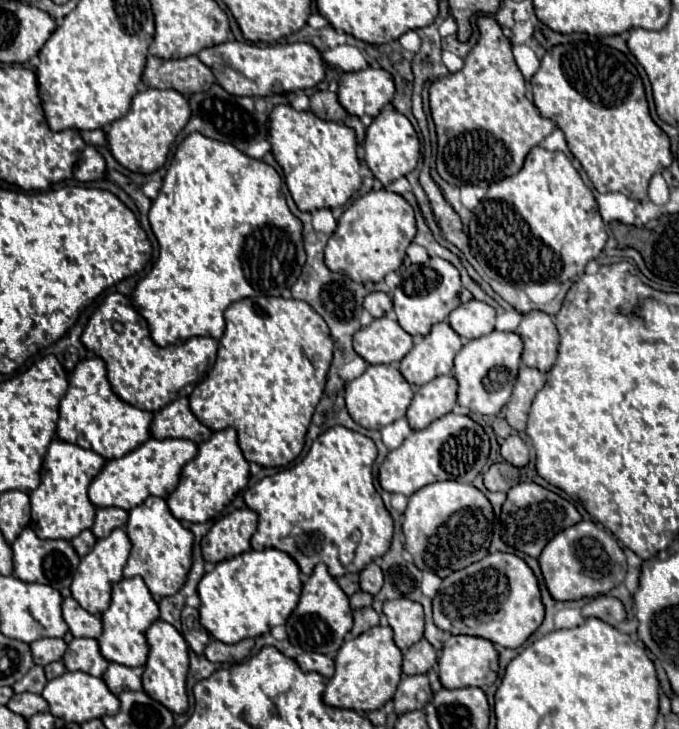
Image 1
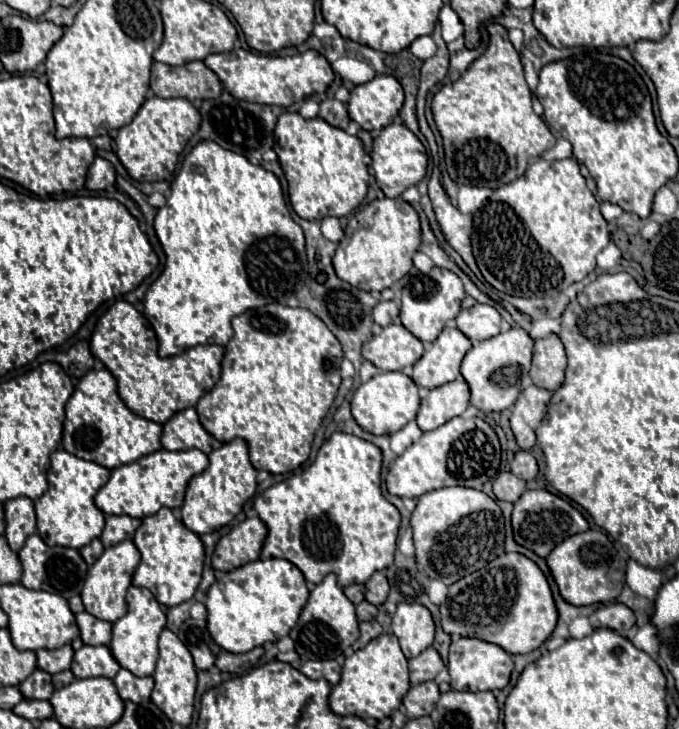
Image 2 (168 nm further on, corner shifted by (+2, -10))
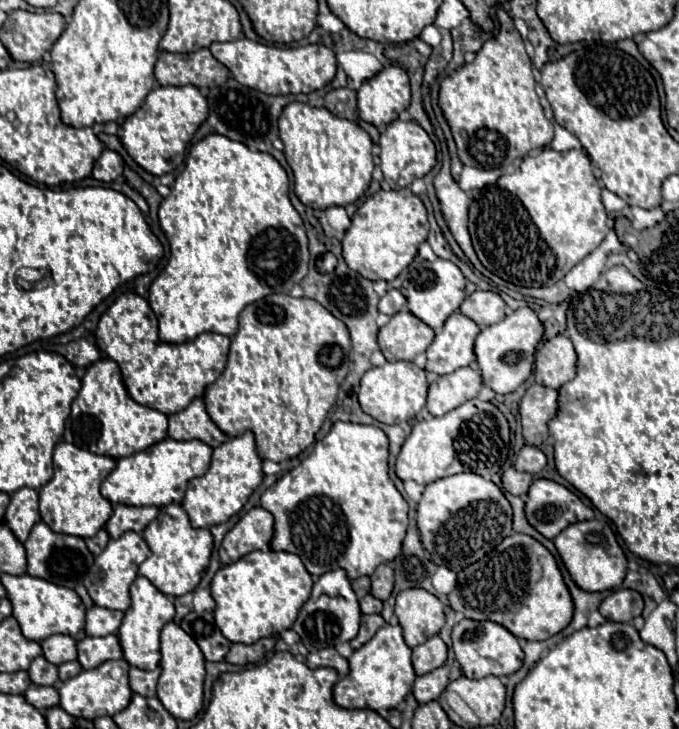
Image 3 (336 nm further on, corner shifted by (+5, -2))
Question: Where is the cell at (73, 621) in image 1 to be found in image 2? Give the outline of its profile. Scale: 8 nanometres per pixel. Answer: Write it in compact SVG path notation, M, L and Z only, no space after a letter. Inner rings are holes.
M88 612L76 614L76 622L78 622L80 638L84 644L90 644L90 646L110 644L110 640L112 640L112 624L110 622L98 620Z

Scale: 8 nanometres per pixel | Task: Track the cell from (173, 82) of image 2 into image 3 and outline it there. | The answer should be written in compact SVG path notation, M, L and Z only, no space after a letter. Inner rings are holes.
M207 48L185 54L159 52L155 64L155 78L161 86L195 86L215 88L225 84L229 70L213 58Z

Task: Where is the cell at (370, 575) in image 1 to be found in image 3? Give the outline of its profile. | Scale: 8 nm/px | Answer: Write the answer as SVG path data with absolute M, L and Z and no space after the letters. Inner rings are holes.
M381 564L371 576L371 596L387 600L393 590L393 570L387 564Z

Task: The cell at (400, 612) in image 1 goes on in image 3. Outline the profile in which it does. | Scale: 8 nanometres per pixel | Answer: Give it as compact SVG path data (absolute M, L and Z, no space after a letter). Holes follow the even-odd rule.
M411 588L397 594L395 616L399 618L403 638L409 648L415 648L427 638L439 634L445 624L443 604L421 588Z

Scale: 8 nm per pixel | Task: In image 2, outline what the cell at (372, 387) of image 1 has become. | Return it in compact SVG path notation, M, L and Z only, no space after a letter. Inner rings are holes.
M380 372L368 382L360 384L352 398L352 416L366 432L372 432L376 436L392 436L400 428L404 428L410 420L416 418L418 408L420 408L418 384L404 372Z

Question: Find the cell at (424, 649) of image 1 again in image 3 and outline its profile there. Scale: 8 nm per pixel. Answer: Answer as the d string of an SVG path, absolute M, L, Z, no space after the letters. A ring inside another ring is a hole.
M431 636L425 644L413 648L413 668L417 676L423 676L443 666L445 660L447 660L447 646L439 636Z

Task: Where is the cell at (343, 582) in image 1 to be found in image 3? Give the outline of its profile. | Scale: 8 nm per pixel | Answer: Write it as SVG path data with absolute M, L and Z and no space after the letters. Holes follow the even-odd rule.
M359 576L359 578L355 578L355 580L351 582L351 586L353 586L355 594L361 598L361 596L369 594L369 588L371 588L371 580L369 580L367 576Z

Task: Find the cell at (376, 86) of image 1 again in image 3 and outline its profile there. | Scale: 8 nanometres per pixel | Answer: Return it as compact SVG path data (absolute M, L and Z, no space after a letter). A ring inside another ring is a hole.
M387 66L357 90L359 118L383 128L409 106L409 78L399 66Z

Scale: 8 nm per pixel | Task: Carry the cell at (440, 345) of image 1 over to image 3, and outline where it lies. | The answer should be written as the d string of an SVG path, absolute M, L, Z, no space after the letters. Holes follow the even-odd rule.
M453 312L441 332L435 334L431 346L427 348L427 372L435 374L449 374L457 368L471 366L473 360L473 340L479 334L479 326L461 316L461 312Z

